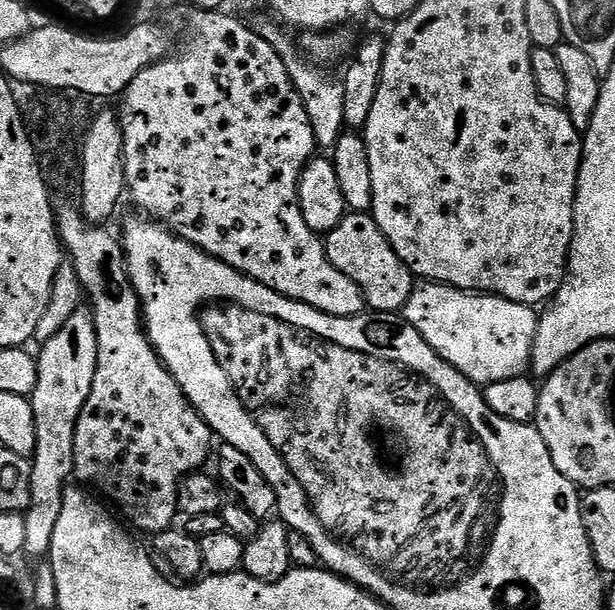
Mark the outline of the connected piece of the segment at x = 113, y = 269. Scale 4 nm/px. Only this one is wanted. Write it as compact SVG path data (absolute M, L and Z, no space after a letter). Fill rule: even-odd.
M76 207L59 210L56 226L70 264L80 274L83 292L87 300L88 297L92 300L90 308L96 318L98 335L98 363L94 371L94 383L82 407L74 435L75 480L89 481L94 488L100 489L99 496L105 502L113 501L124 512L123 520L128 520L127 524L133 530L141 529L149 535L165 533L173 528L175 521L172 520L178 517L180 487L184 478L205 468L204 460L214 442L213 431L204 422L200 412L186 399L182 387L178 387L150 343L140 300L128 280L128 258L121 238L117 234L115 237L107 233L107 228L90 225L83 212Z

